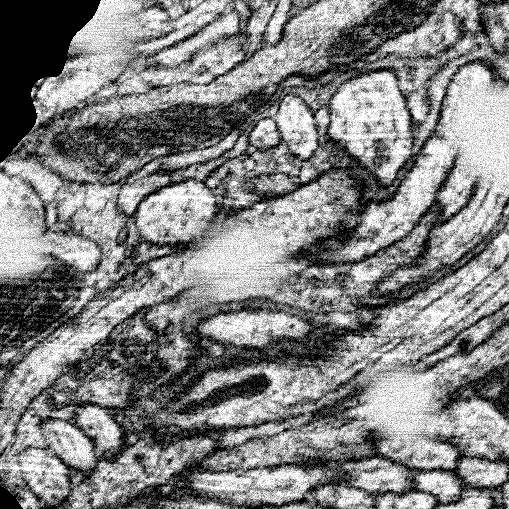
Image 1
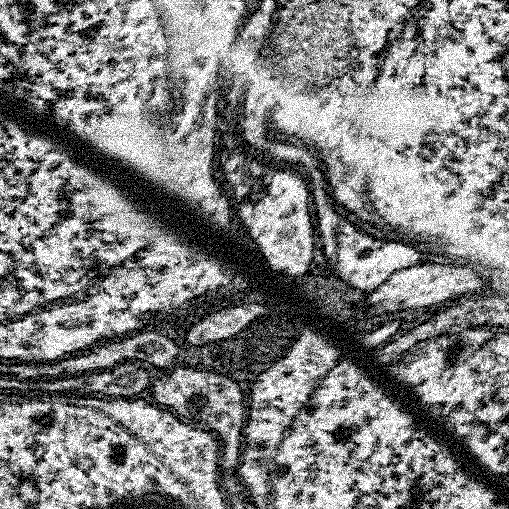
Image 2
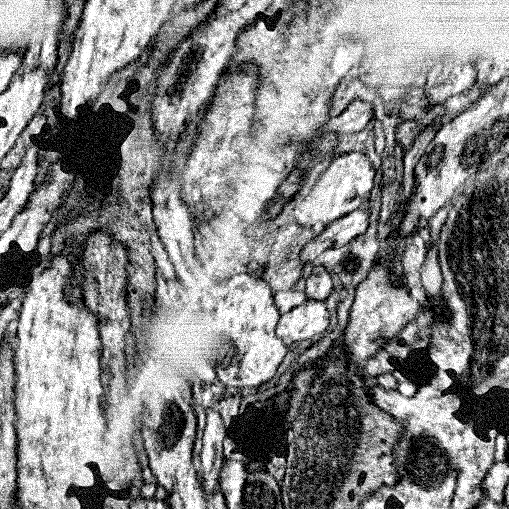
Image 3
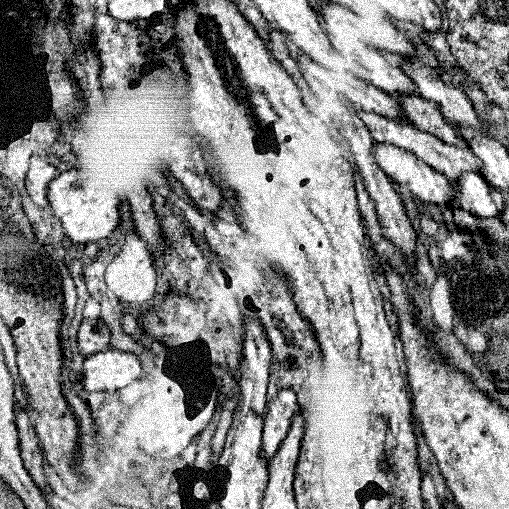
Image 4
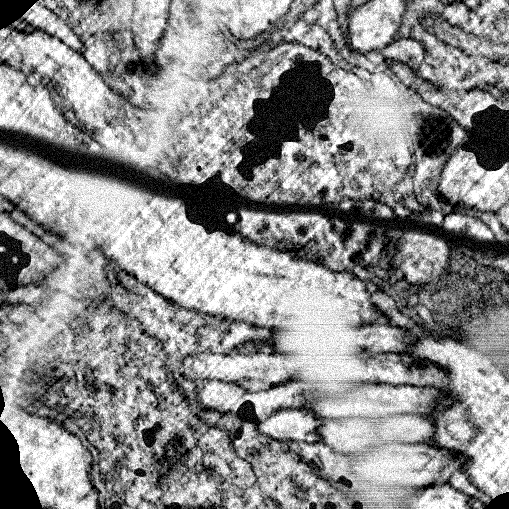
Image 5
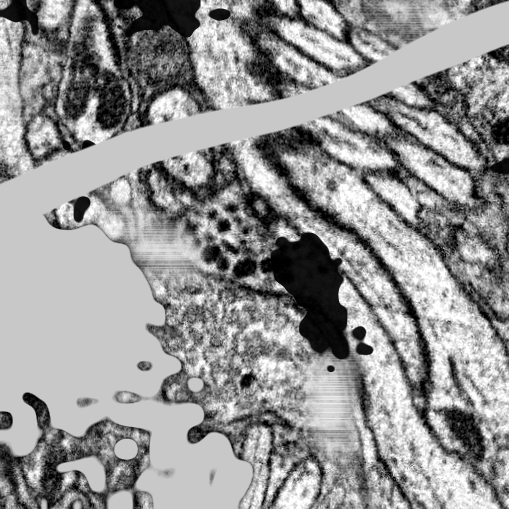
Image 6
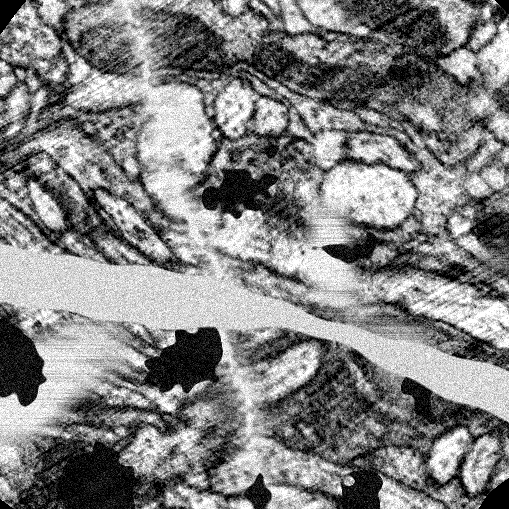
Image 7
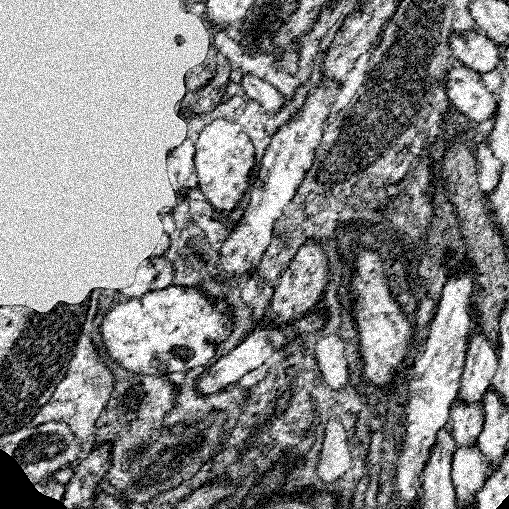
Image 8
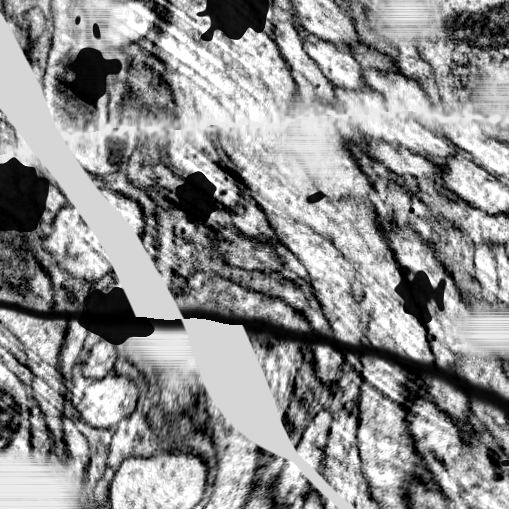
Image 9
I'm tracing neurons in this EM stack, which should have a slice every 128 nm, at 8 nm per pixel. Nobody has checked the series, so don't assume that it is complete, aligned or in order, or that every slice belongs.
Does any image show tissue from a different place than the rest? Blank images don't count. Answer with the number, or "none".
2

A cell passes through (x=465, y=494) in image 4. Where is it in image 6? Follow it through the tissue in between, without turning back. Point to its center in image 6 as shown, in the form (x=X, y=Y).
(x=477, y=411)

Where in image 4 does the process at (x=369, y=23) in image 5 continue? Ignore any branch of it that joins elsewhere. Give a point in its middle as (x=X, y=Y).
(x=110, y=370)

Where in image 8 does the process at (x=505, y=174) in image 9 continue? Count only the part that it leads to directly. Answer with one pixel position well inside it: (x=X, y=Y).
(x=493, y=500)

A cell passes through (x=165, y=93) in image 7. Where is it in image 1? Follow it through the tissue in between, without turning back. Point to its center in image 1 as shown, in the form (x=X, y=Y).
(x=370, y=122)

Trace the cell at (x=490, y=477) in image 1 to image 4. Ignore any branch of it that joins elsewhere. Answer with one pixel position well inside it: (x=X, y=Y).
(x=475, y=194)

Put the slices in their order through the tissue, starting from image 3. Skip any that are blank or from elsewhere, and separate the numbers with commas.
3, 8, 7, 1, 4, 9, 6, 5

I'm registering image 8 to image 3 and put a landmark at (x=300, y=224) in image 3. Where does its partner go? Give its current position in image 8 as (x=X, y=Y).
(x=229, y=219)

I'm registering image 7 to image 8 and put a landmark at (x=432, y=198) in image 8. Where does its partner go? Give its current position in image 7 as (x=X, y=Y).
(x=341, y=463)

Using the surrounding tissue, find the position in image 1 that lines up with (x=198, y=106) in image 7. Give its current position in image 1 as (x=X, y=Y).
(x=336, y=124)

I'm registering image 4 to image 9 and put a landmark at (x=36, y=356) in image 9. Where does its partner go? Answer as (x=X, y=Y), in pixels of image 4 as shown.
(x=5, y=329)

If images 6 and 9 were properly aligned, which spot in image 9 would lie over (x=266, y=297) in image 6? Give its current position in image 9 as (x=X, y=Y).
(x=276, y=294)

